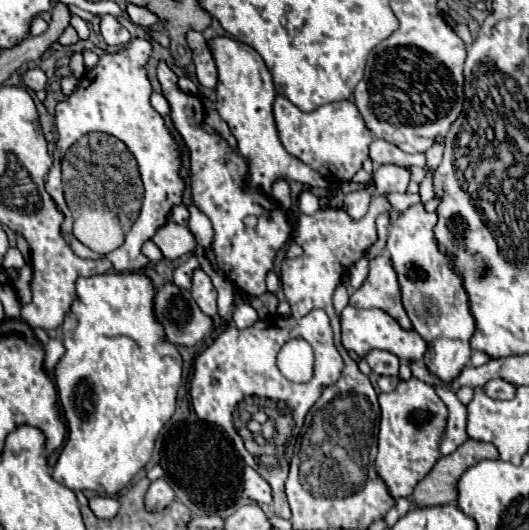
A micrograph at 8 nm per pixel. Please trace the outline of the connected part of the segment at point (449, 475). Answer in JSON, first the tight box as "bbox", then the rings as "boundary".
{"bbox":[414,440,498,506],"boundary":[[[466,440],[450,456],[440,458],[430,474],[414,488],[414,500],[418,506],[452,504],[458,498],[458,478],[474,464],[486,458],[498,458],[498,450],[490,442]]]}

